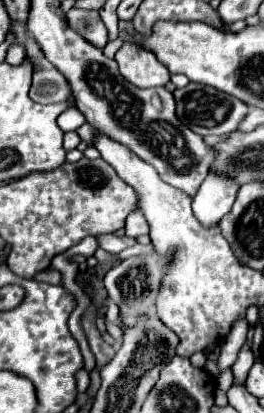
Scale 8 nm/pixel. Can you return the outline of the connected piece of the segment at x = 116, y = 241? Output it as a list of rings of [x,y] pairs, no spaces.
[[[102,234],[98,236],[98,244],[100,248],[104,248],[110,254],[120,254],[122,250],[130,248],[136,244],[136,238],[130,236],[114,236],[114,234]]]

